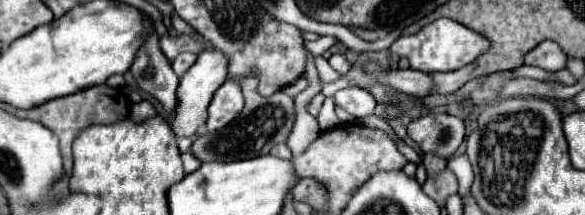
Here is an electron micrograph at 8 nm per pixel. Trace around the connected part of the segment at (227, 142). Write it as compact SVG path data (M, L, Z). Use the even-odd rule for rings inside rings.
M245 76L239 84L241 84L243 94L245 94L243 112L231 124L227 124L227 128L223 128L219 132L199 134L193 140L191 154L195 158L199 158L201 162L213 162L213 160L217 160L217 162L235 162L235 160L257 158L257 156L269 154L269 150L275 144L287 142L287 136L289 136L289 132L293 128L293 122L295 122L293 98L283 94L283 92L275 92L269 98L259 96L255 76Z

